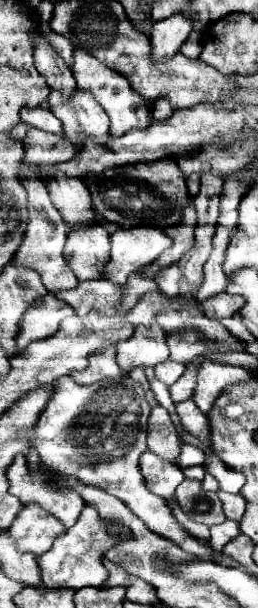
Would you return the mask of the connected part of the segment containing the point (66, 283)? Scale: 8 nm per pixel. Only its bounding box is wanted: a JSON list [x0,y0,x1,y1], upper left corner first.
[16,169,78,293]

